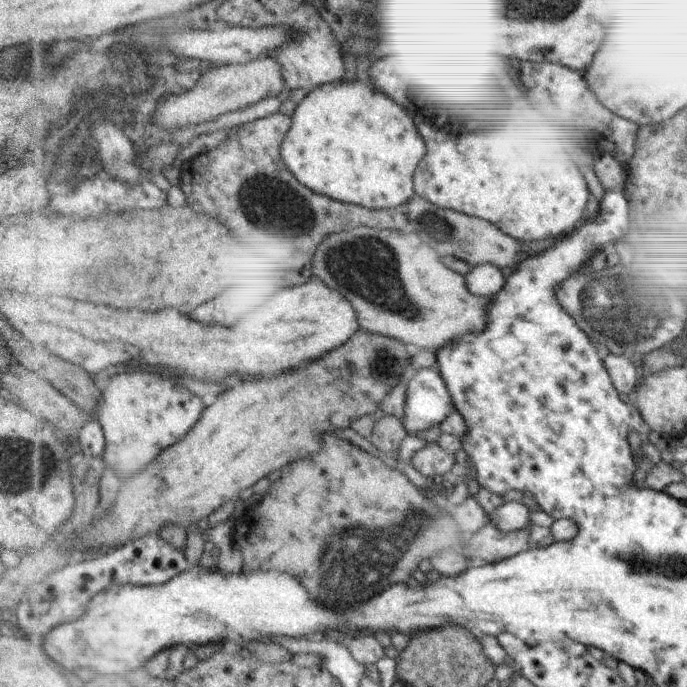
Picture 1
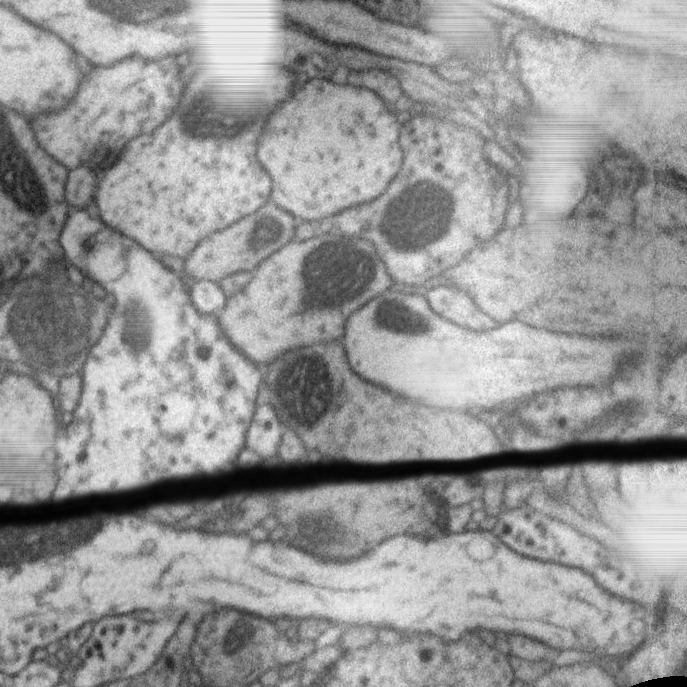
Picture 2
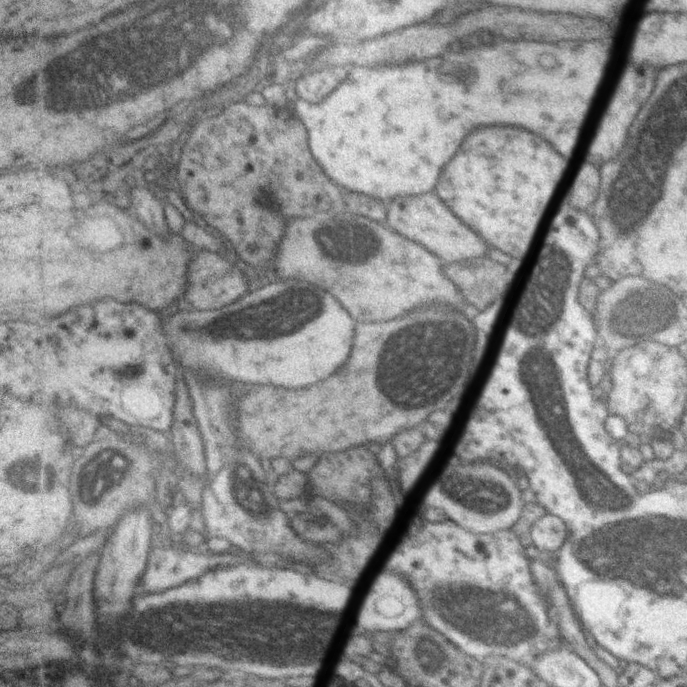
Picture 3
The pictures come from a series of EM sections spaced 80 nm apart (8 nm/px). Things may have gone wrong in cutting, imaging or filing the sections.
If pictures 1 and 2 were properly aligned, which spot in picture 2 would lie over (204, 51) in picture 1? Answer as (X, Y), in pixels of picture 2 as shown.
(483, 59)

